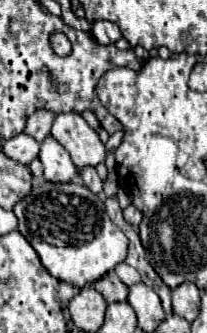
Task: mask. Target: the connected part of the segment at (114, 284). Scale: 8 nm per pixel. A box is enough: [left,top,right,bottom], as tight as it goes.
[93,272,129,304]

